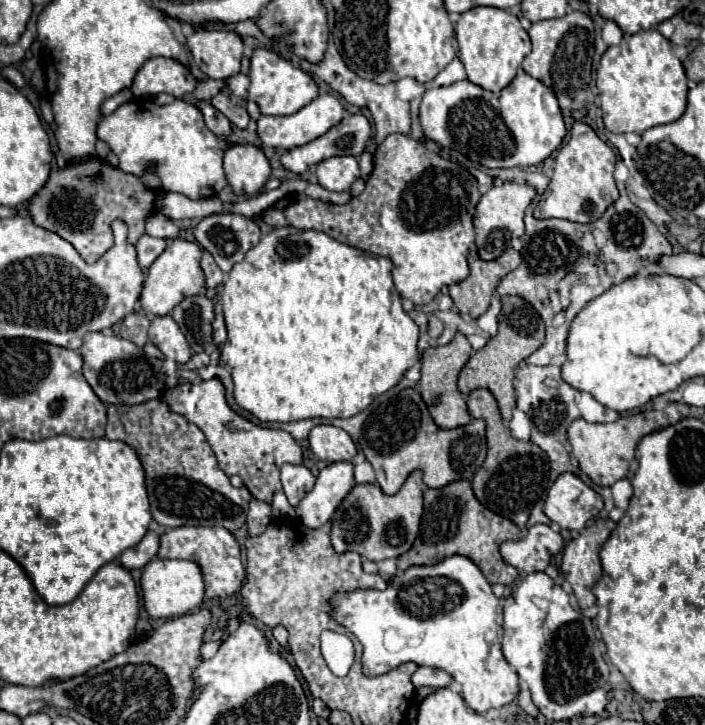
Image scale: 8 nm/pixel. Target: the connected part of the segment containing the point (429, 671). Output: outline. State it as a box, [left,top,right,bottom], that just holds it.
[411,666,451,688]

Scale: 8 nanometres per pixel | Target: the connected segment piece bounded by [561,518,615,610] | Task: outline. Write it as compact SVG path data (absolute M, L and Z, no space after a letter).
M597 518L597 522L591 522L581 532L581 536L577 540L571 540L565 546L565 550L563 550L563 556L561 556L561 574L571 584L573 594L577 596L577 604L579 604L581 610L585 610L585 608L589 608L589 606L595 604L595 596L593 596L591 588L601 580L601 574L603 574L601 560L599 560L599 550L605 544L605 540L609 538L609 534L611 534L613 528L615 528L613 520L601 520L601 518Z

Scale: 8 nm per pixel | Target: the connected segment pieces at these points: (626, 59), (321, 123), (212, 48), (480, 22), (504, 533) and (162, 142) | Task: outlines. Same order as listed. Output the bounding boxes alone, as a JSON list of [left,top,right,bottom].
[[597,30,687,146],[257,94,345,150],[187,30,243,80],[455,6,531,92],[397,480,521,586],[97,100,229,200]]

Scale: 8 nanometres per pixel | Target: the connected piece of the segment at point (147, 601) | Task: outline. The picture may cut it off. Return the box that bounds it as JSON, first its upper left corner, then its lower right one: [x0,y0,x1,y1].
[141,558,205,618]

